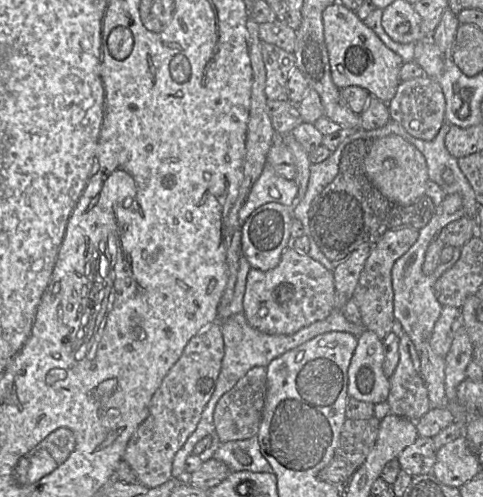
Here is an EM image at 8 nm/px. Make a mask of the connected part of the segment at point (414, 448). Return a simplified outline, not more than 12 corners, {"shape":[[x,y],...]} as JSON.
{"shape":[[417,436],[397,457],[400,469],[431,473],[432,437]]}

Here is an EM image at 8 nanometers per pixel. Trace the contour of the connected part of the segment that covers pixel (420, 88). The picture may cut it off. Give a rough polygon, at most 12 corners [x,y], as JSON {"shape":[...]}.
{"shape":[[401,81],[387,104],[390,120],[433,140],[445,122],[438,82]]}

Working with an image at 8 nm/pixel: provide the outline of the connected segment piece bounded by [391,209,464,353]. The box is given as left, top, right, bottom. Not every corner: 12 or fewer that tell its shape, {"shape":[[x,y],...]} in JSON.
{"shape":[[435,214],[392,267],[391,332],[417,353],[443,307],[434,284],[452,262],[424,275],[431,241],[463,216]]}

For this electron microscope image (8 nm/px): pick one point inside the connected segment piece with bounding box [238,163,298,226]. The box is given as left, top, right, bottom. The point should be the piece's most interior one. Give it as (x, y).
(270, 187)

